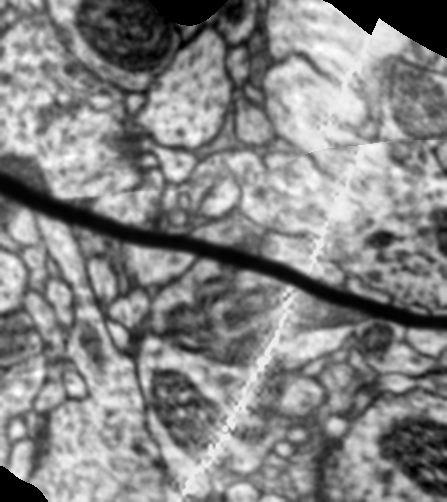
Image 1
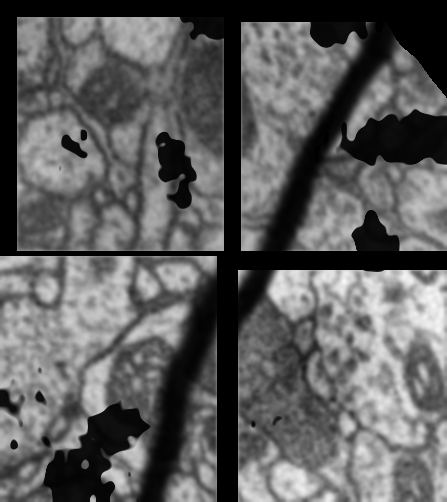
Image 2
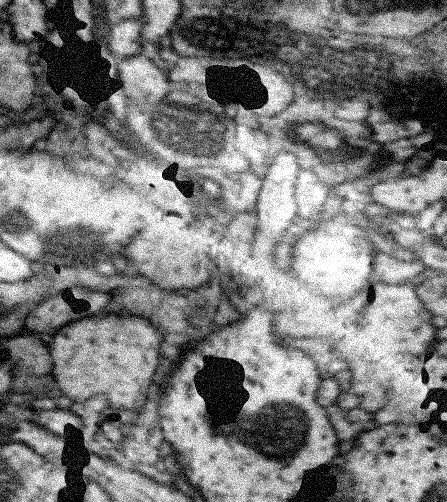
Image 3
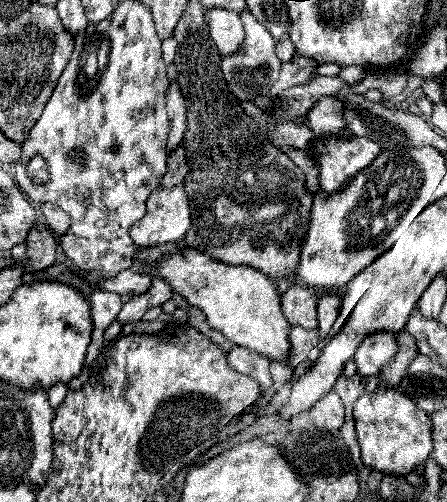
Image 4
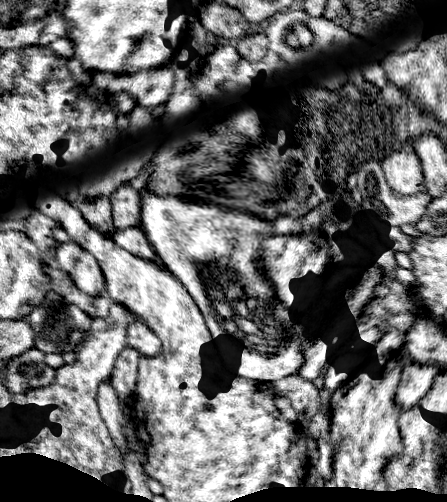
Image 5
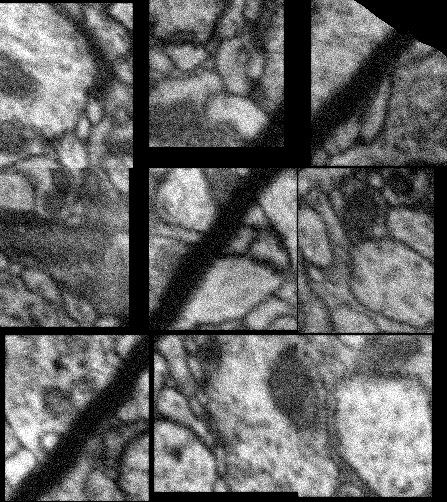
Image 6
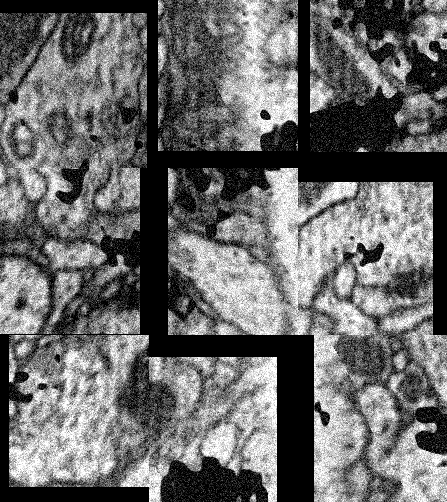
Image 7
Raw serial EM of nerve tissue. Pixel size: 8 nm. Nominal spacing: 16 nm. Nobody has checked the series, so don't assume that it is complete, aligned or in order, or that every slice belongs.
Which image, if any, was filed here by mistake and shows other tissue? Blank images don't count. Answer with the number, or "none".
3

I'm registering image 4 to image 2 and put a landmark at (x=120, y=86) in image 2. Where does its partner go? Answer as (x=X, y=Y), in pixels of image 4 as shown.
(x=309, y=453)

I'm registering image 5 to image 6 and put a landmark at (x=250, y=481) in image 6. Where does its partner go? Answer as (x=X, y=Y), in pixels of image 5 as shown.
(x=37, y=75)

